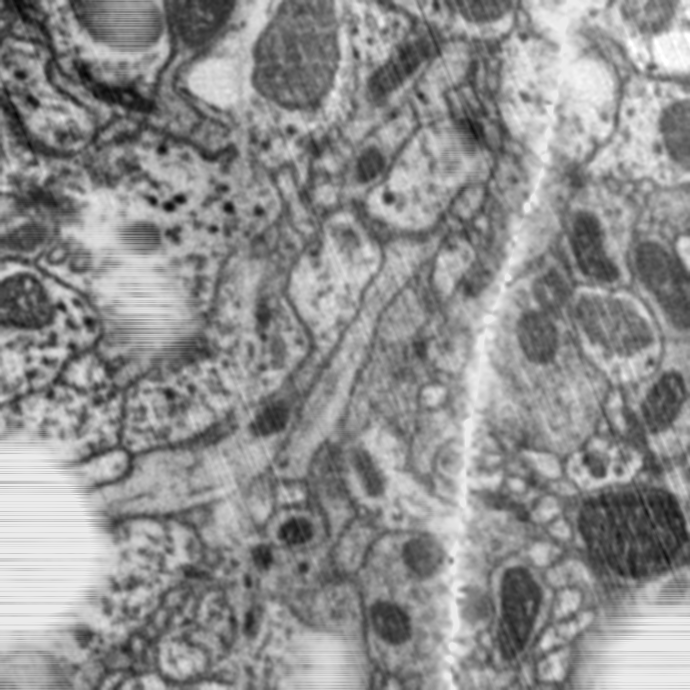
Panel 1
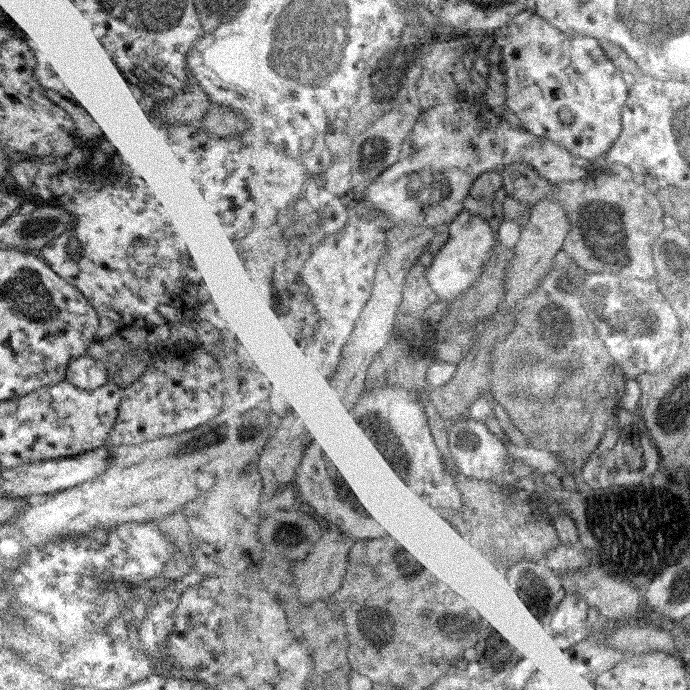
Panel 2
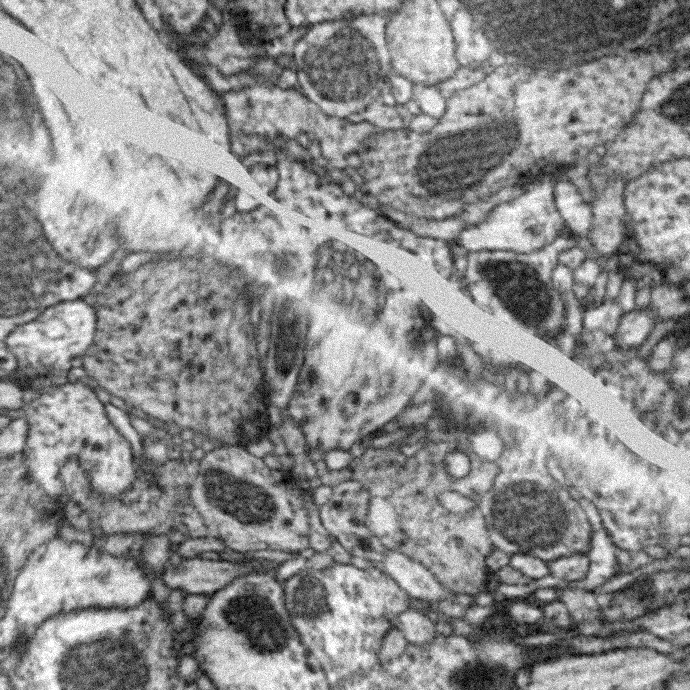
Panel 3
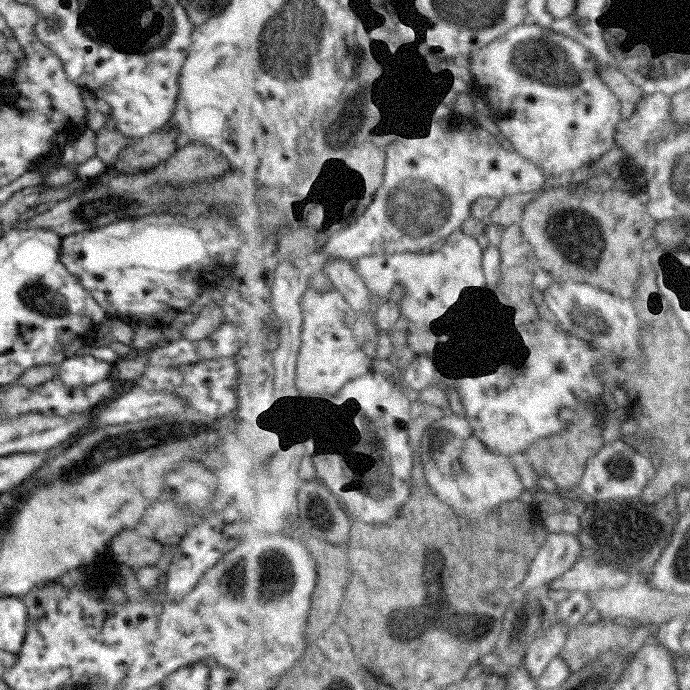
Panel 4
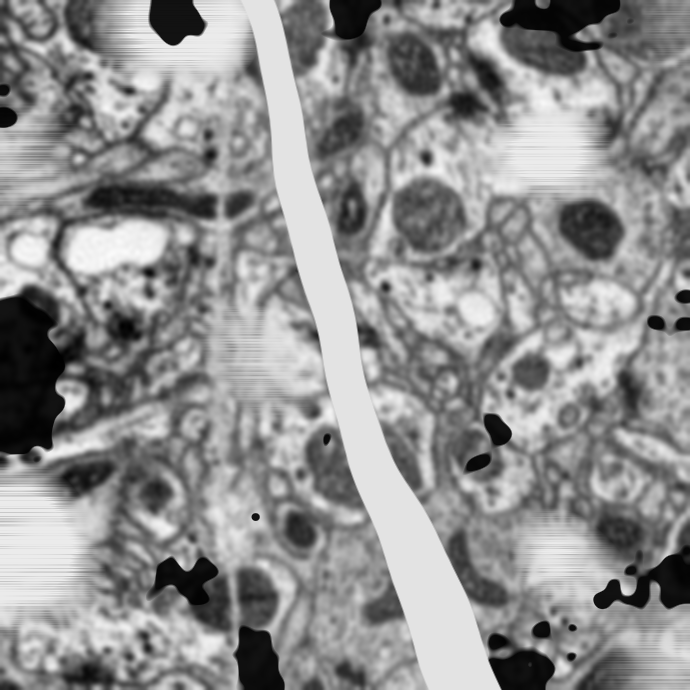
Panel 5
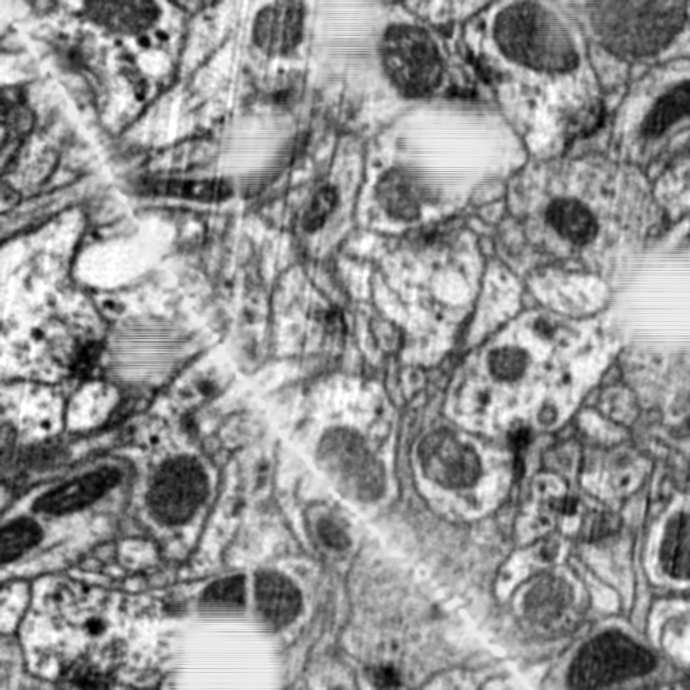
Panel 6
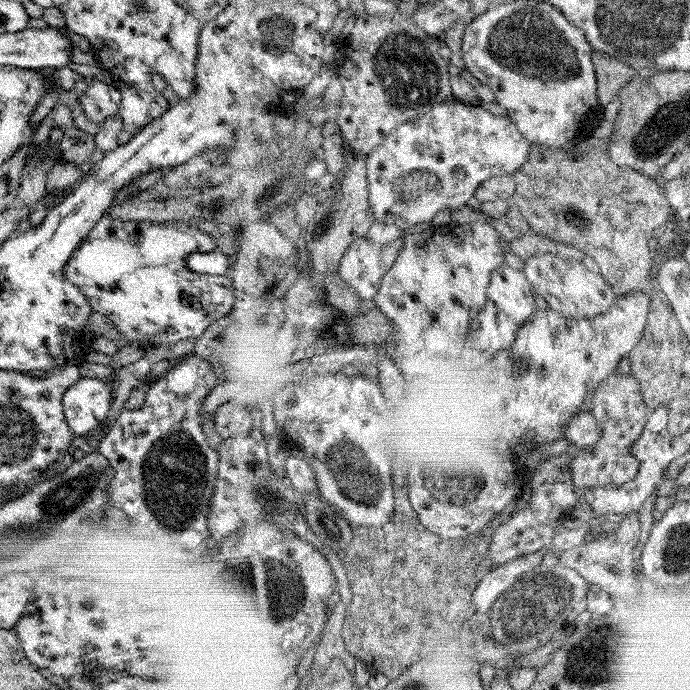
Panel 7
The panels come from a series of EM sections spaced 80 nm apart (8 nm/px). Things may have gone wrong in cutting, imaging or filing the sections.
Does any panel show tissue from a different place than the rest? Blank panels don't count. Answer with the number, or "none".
3

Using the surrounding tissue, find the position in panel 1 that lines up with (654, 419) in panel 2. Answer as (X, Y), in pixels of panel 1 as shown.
(639, 424)

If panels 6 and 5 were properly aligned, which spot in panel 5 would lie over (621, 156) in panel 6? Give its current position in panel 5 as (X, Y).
(633, 159)

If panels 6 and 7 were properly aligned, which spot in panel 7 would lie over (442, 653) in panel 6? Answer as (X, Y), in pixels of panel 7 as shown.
(415, 647)

